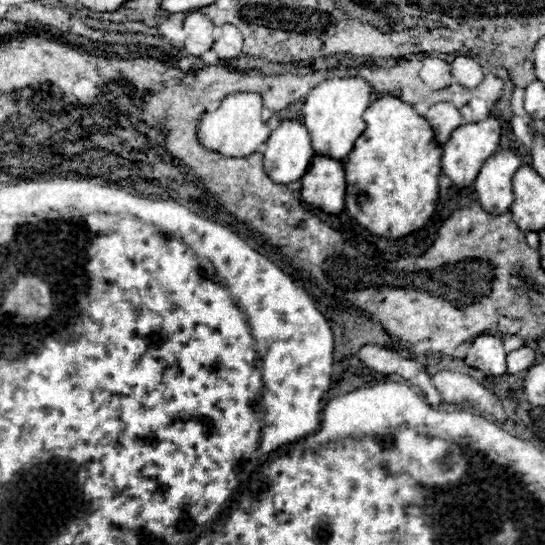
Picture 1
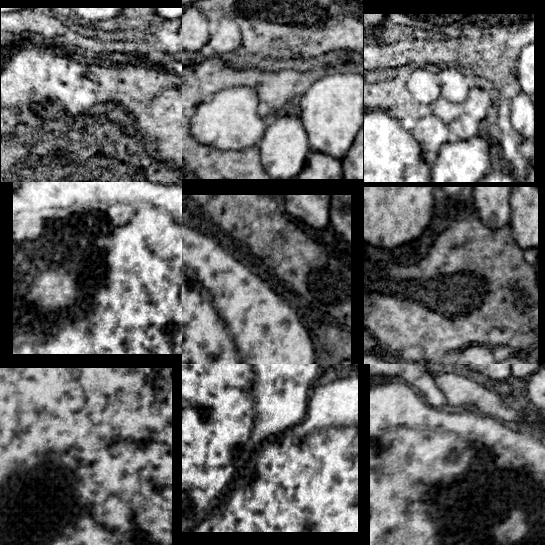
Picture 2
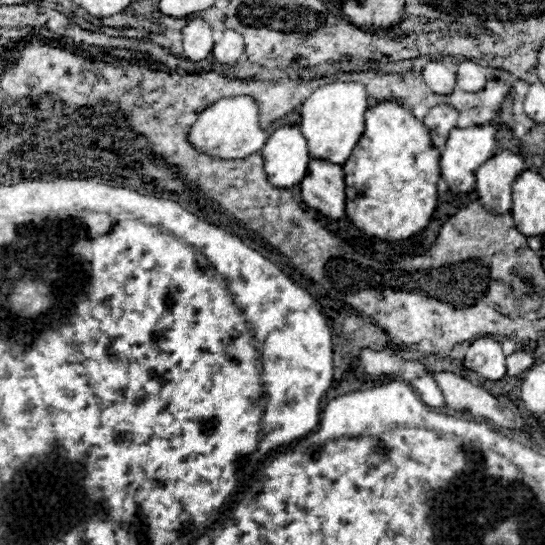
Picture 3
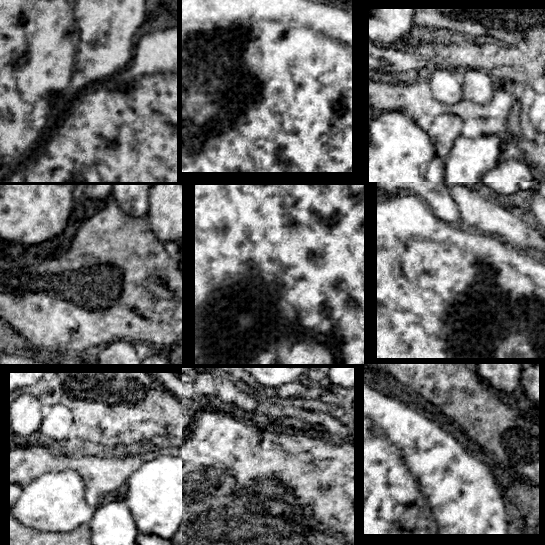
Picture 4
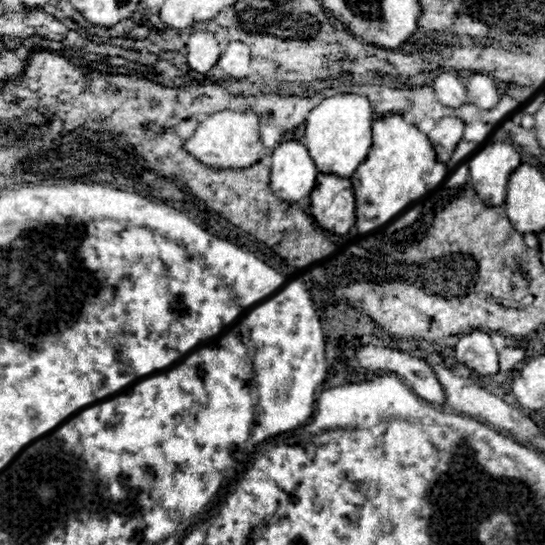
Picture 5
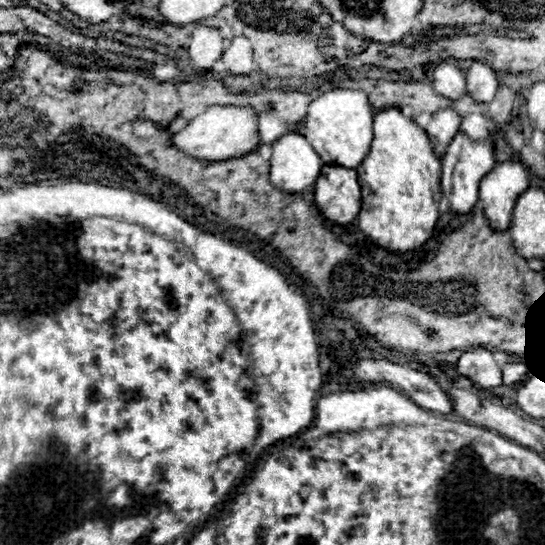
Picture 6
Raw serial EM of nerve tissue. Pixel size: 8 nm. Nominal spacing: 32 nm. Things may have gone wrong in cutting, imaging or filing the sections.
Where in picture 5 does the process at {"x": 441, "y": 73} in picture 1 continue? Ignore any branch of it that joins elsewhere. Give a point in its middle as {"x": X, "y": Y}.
{"x": 450, "y": 91}

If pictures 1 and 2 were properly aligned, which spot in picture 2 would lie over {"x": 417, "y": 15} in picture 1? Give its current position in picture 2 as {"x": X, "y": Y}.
{"x": 403, "y": 24}

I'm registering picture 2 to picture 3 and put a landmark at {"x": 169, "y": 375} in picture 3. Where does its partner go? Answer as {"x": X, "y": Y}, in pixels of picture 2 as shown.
{"x": 162, "y": 380}

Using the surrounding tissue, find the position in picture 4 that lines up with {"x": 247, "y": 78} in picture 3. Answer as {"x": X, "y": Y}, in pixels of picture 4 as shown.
{"x": 75, "y": 451}

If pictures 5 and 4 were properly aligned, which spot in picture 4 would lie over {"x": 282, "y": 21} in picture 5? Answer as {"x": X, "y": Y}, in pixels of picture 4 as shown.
{"x": 105, "y": 387}

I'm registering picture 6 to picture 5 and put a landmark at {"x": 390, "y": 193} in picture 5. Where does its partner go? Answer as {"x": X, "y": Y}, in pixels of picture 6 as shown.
{"x": 392, "y": 184}

